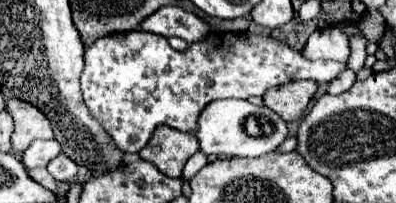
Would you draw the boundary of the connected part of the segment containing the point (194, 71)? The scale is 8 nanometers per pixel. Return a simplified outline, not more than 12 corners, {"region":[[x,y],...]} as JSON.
{"region":[[146,31],[84,49],[82,93],[126,153],[158,125],[196,133],[216,99],[332,81],[272,37],[176,51]]}

